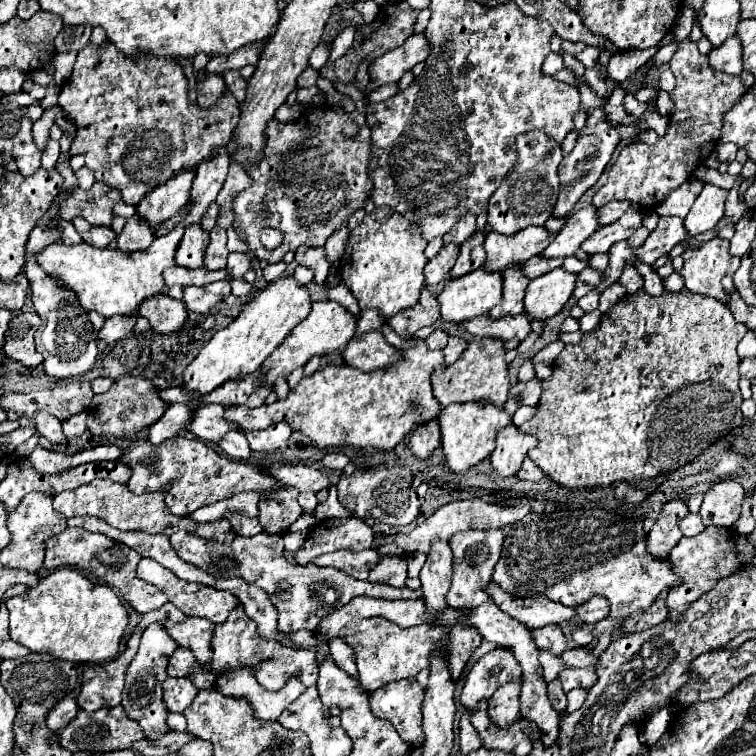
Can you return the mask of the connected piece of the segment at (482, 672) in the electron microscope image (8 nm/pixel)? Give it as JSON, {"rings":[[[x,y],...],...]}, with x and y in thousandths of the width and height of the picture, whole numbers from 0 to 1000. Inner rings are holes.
{"rings":[[[653,857],[622,886],[608,926],[616,937],[627,937],[635,926],[646,926],[659,913],[659,907],[685,897],[688,878],[683,876],[680,865],[669,857]]]}

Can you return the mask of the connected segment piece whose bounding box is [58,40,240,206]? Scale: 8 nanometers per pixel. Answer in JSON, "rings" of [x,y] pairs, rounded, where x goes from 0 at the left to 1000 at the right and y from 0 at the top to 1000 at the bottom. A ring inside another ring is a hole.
{"rings":[[[116,56],[98,85],[95,101],[85,108],[77,127],[77,138],[103,167],[103,180],[95,188],[93,204],[114,206],[114,220],[127,230],[130,241],[159,251],[167,270],[183,270],[198,249],[217,243],[238,225],[259,222],[278,212],[283,193],[299,193],[307,172],[317,156],[317,140],[304,119],[286,143],[262,143],[249,135],[249,106],[243,93],[230,79],[212,79],[209,74],[185,74],[185,79],[169,79],[164,69],[148,63],[148,56],[135,58]]]}

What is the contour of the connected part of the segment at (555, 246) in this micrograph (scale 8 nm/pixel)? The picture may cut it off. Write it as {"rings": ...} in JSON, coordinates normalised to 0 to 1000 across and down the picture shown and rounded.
{"rings":[[[786,270],[759,280],[751,286],[749,299],[735,310],[735,315],[728,320],[728,325],[717,333],[722,341],[749,341],[759,339],[759,333],[767,328],[767,323],[783,312],[794,302],[791,294],[791,275]]]}

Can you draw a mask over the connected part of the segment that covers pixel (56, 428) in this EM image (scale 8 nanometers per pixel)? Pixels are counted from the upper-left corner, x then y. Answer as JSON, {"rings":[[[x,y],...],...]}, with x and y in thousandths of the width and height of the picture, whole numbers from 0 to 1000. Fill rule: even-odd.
{"rings":[[[50,545],[48,553],[45,553],[45,558],[48,558],[50,571],[53,571],[58,579],[63,579],[69,587],[82,587],[82,585],[87,582],[87,577],[82,574],[82,558],[79,558],[77,553],[71,553],[69,548],[63,548],[63,545]]]}

